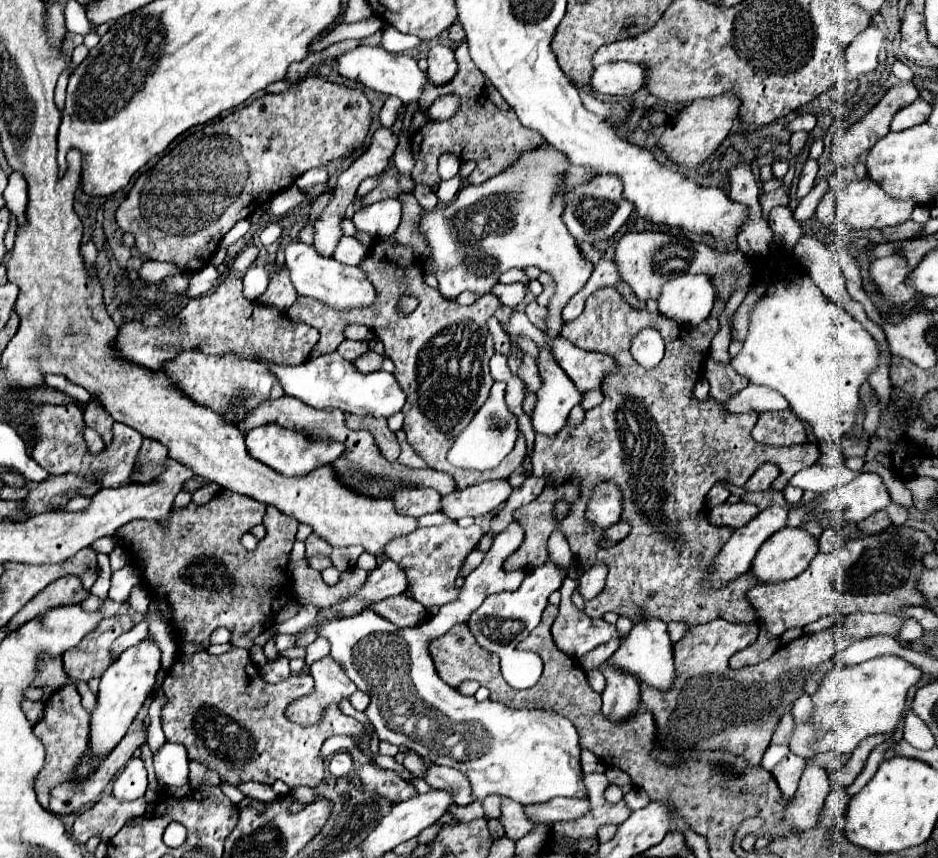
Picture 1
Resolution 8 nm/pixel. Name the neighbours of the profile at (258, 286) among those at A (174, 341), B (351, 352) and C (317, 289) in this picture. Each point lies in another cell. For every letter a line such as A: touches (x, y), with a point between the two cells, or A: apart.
A: touches (242, 290)
B: apart
C: apart

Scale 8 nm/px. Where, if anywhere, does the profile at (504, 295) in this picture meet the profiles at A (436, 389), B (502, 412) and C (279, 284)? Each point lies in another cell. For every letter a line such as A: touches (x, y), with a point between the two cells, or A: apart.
A: touches (496, 297)
B: apart
C: apart

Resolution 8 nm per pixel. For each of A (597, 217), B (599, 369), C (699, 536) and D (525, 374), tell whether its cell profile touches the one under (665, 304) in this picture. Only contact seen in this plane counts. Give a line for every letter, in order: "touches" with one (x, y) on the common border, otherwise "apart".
A: apart
B: apart
C: touches (680, 324)
D: apart

